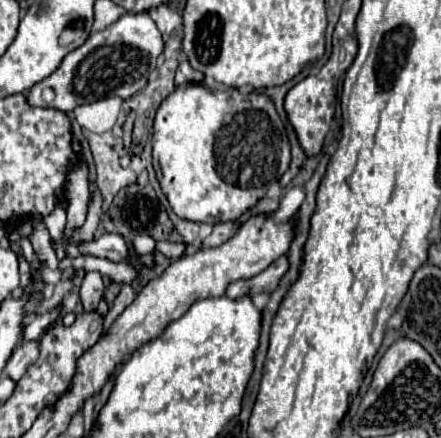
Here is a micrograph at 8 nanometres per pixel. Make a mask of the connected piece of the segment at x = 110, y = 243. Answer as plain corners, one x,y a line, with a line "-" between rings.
106,233
104,237
90,241
90,243
78,243
78,251
82,255
96,255
96,257
104,257
114,263
128,261
128,245
116,233

